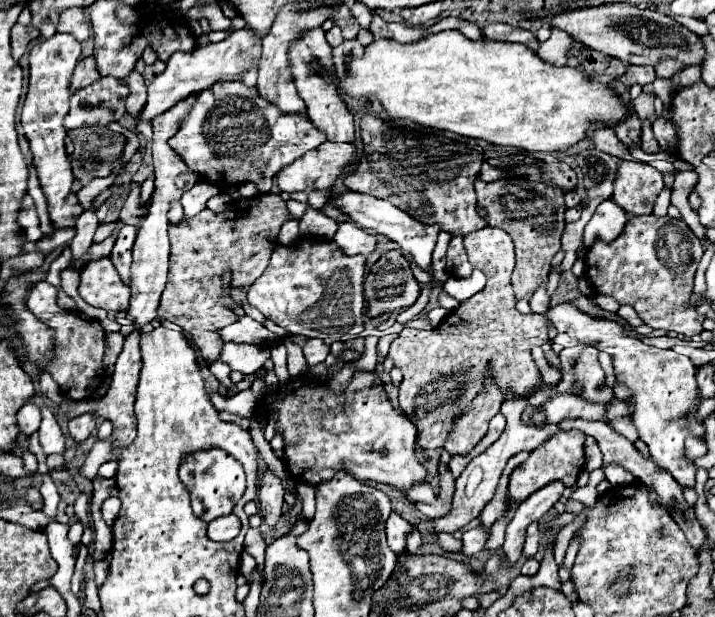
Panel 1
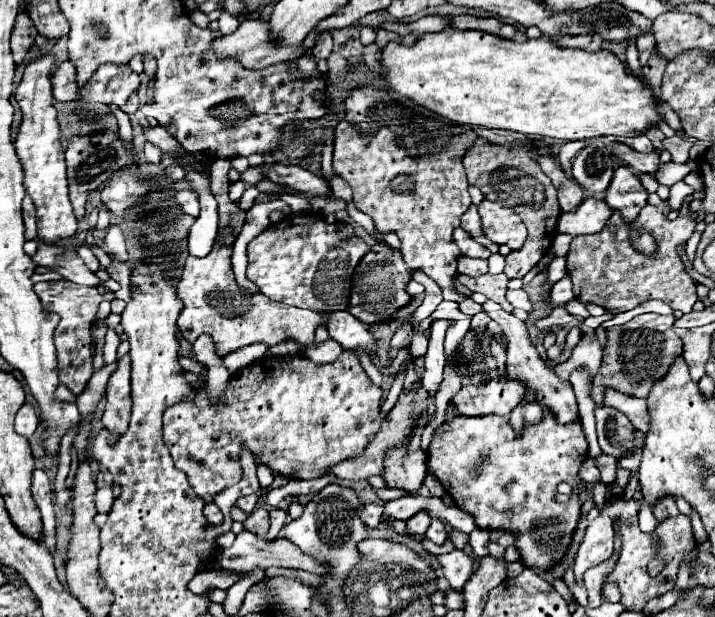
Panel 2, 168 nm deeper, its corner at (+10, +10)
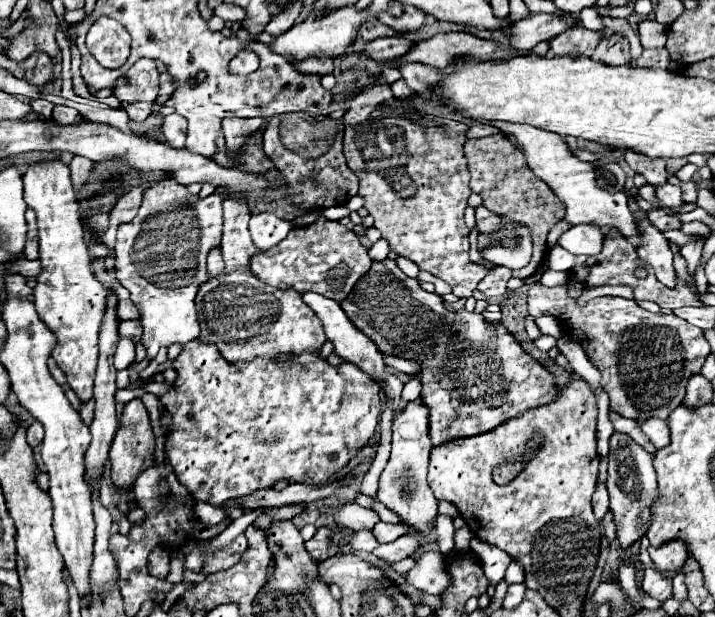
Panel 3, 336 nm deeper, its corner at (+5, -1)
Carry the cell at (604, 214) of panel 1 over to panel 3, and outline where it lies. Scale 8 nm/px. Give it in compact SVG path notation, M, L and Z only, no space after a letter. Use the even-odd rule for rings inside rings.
M575 225L559 237L557 245L573 255L597 255L603 249L603 233L593 225Z

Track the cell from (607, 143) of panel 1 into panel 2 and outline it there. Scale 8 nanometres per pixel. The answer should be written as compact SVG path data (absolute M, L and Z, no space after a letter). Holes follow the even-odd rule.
M614 144L612 146L614 150L614 156L618 160L622 160L624 164L628 164L630 168L634 168L636 172L648 172L654 176L656 168L658 168L658 152L650 152L650 154L642 154L642 152L636 152L632 150L630 146L626 144Z

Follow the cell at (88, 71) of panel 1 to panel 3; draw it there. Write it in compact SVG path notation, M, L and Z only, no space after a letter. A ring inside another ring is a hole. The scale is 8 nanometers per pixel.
M55 105L55 109L53 109L53 121L59 125L71 125L77 115L79 113L75 109L67 109L63 105Z

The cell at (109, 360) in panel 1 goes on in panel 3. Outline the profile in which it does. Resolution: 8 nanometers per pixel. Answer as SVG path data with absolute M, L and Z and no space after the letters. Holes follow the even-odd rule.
M121 339L115 351L115 367L129 369L135 363L135 341L133 339Z

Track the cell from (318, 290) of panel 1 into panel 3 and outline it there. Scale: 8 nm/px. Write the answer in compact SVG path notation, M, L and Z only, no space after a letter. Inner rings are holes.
M321 215L311 225L293 227L289 235L269 251L257 253L257 257L251 259L251 269L259 279L265 279L265 283L271 283L275 287L293 287L299 293L321 291L321 295L329 295L341 303L357 279L369 271L371 263L373 261L367 249L359 243L359 237L351 229Z

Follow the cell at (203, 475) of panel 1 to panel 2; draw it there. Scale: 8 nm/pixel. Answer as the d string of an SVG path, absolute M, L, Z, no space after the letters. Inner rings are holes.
M344 350L336 362L324 366L310 362L302 354L262 358L238 370L230 378L222 400L226 402L226 406L214 408L204 388L200 388L194 402L178 402L164 412L162 436L166 448L170 450L174 466L188 476L188 482L194 488L196 496L200 496L206 504L214 502L216 492L238 484L242 476L238 452L240 442L244 440L248 450L252 450L252 454L256 456L256 462L262 462L288 478L314 480L344 460L360 458L378 430L388 422L388 416L382 416L382 388L372 384L358 356L350 350ZM246 420L252 436L246 436Z

